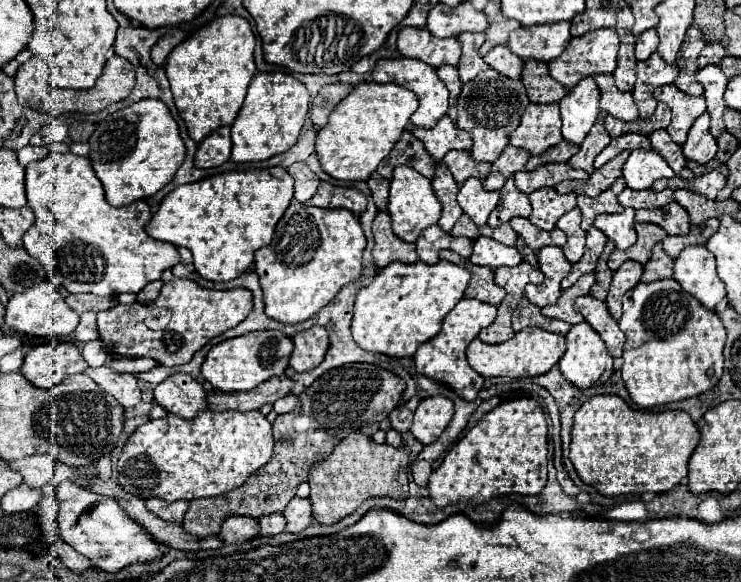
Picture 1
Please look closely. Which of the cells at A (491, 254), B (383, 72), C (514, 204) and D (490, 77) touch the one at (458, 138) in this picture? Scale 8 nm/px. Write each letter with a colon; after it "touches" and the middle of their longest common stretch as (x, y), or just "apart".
A: apart
B: touches (428, 128)
C: apart
D: touches (467, 132)

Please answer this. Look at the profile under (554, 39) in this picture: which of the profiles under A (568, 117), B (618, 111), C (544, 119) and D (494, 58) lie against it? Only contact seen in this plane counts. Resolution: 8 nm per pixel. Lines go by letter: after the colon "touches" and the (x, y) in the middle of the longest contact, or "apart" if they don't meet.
A: apart
B: apart
C: apart
D: touches (514, 52)

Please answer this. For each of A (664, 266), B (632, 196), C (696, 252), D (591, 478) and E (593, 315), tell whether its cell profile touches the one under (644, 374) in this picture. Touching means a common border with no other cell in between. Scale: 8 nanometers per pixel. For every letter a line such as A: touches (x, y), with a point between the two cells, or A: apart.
A: touches (656, 280)
B: apart
C: touches (692, 294)
D: touches (647, 409)
E: touches (625, 337)

